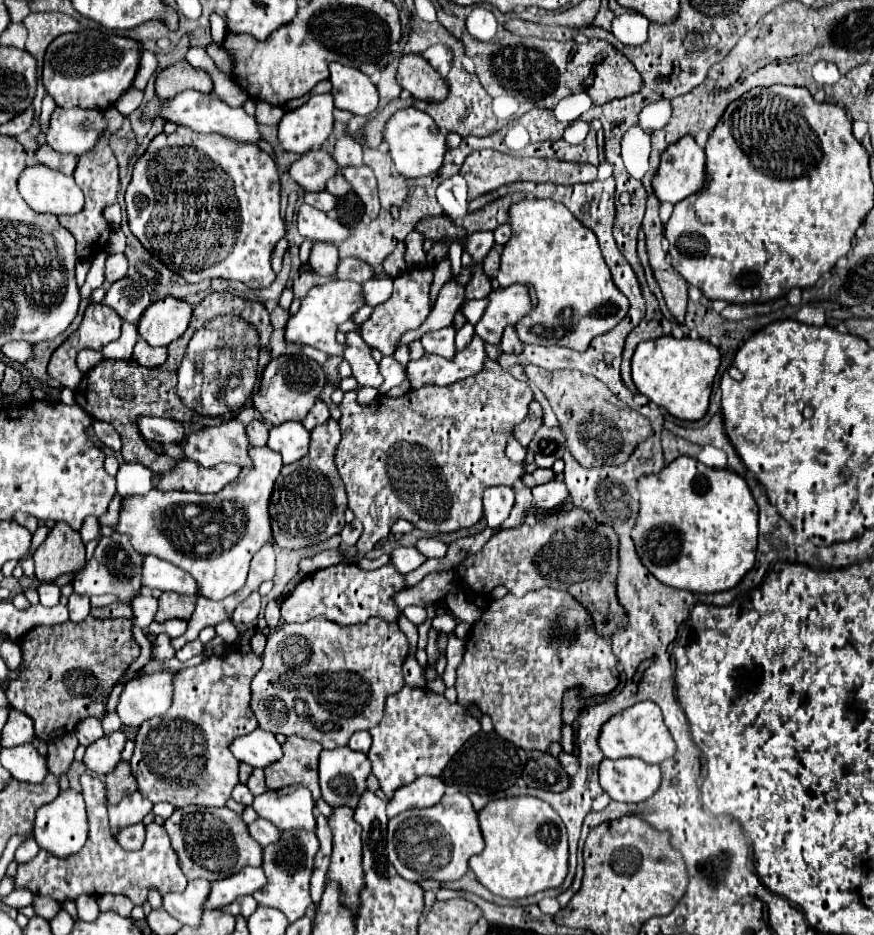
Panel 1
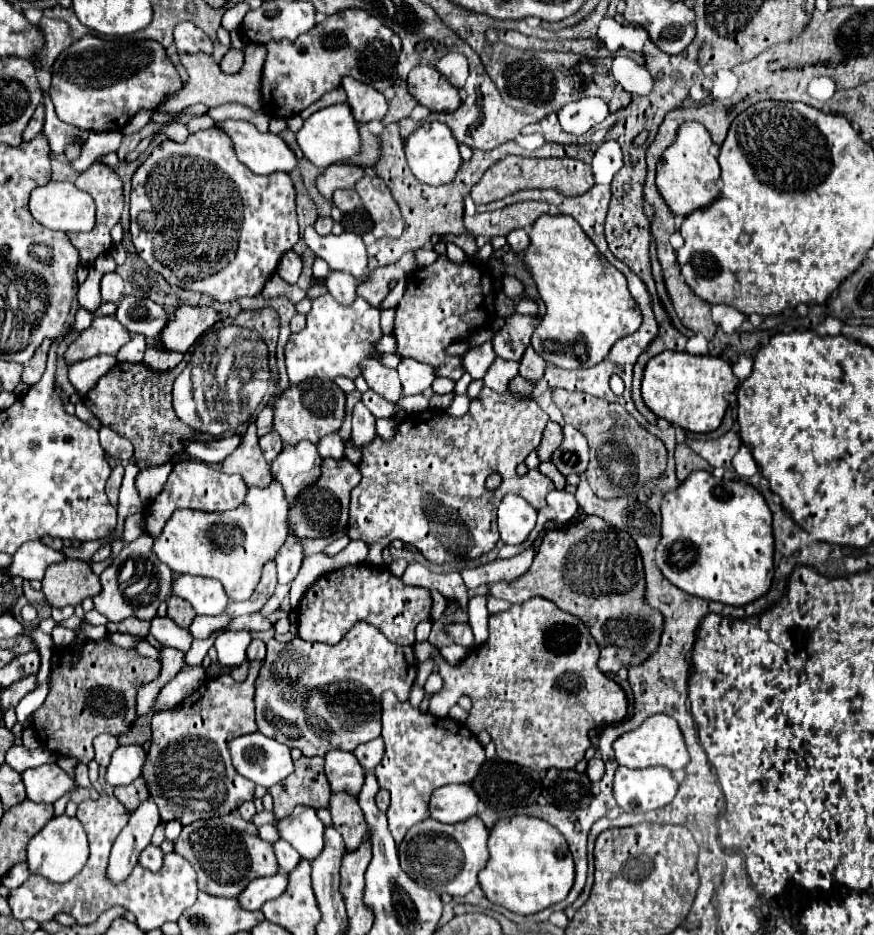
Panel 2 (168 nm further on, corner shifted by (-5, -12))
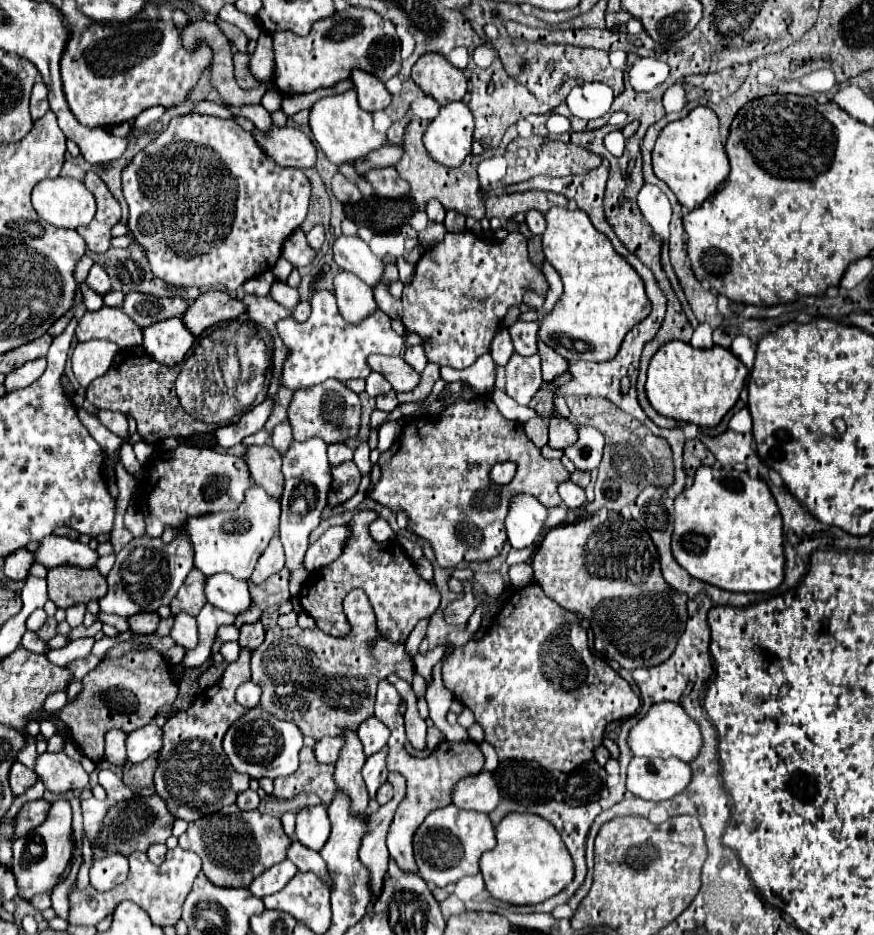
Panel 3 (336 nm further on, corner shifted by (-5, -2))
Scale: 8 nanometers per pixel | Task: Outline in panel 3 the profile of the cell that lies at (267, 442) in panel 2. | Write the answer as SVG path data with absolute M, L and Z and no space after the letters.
M285 421L285 423L279 423L275 429L273 429L273 435L271 435L271 443L273 447L279 451L279 453L285 453L289 449L289 445L293 443L293 433L291 433L291 425Z

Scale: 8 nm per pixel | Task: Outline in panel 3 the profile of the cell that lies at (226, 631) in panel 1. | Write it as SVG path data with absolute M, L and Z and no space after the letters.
M179 613L175 617L175 625L173 625L173 631L171 631L171 637L187 647L187 649L195 649L197 643L199 643L199 631L197 631L197 619L187 615L187 613Z

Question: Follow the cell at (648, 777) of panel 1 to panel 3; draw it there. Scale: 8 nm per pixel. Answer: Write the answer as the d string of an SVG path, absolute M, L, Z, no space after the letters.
M633 757L627 771L627 789L647 801L667 801L683 793L691 781L691 765L671 759Z

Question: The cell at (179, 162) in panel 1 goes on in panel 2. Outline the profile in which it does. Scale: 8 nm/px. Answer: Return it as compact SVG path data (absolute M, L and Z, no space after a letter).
M205 129L199 133L193 133L187 137L185 143L175 143L175 141L163 141L159 143L153 153L149 155L149 159L135 171L133 175L133 191L131 191L131 237L133 237L133 245L139 253L139 257L157 273L161 273L165 277L165 281L169 285L187 289L187 291L199 291L199 293L207 293L211 297L215 297L217 301L225 303L225 301L235 301L239 297L255 297L261 295L265 283L269 281L269 277L273 275L281 255L289 249L293 249L293 245L299 241L299 227L297 227L297 215L295 215L295 189L293 183L289 179L287 173L275 173L275 175L255 175L251 171L247 171L247 167L243 167L243 163L239 163L235 159L231 141L227 139L225 133L221 133L219 129Z

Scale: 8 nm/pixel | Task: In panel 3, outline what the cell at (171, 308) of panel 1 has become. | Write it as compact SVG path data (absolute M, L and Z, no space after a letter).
M207 291L189 305L183 321L193 335L201 335L219 323L237 319L245 311L247 307L239 299L229 297L225 291Z

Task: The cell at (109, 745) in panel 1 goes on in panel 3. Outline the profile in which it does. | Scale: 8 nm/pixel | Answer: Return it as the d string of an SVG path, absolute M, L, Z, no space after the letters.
M149 723L127 735L127 757L133 763L145 761L147 757L159 753L163 747L163 729L157 723Z

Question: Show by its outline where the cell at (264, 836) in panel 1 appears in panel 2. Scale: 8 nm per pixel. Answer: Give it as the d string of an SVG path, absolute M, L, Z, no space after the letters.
M275 841L273 843L273 851L275 851L275 857L277 857L277 863L279 863L279 867L283 869L283 871L291 871L291 869L295 869L295 865L299 863L299 853L289 845L289 843L285 843L285 841Z

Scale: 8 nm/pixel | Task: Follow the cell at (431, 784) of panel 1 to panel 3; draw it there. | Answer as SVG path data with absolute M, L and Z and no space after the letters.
M481 771L475 777L459 781L453 793L453 803L461 809L489 815L499 805L499 785L493 773Z

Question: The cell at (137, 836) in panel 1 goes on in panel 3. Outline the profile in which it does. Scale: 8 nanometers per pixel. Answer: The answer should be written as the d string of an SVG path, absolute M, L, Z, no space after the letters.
M151 845L147 855L149 855L149 861L155 863L155 865L161 865L165 861L165 853L167 853L167 847L165 845Z

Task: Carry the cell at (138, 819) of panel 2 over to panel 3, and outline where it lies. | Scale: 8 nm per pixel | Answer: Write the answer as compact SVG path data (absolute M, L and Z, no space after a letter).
M109 855L103 859L95 859L89 869L91 887L105 893L115 885L123 883L129 873L129 863L125 855Z

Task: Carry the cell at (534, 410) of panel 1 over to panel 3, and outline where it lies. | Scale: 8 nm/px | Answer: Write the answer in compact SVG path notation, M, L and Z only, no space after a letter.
M551 417L549 421L549 445L553 449L565 449L577 441L577 427L565 417Z

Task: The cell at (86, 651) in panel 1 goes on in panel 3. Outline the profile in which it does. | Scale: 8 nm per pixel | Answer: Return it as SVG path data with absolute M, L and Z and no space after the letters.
M135 651L125 659L105 659L83 677L83 693L65 705L59 719L69 727L71 737L85 757L103 761L107 729L131 733L147 723L163 707L171 707L177 697L177 683L171 679L171 663L155 651Z

